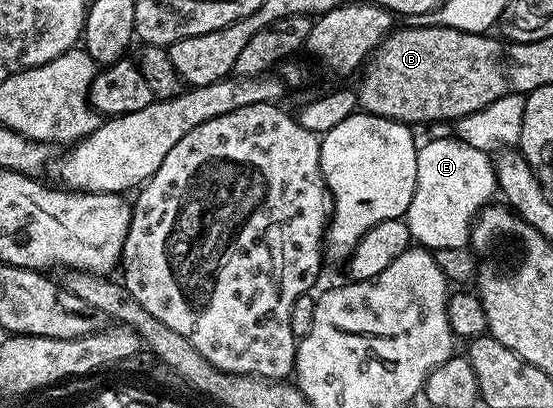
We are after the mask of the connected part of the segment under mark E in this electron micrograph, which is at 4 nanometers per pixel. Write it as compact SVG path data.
M435 137L418 146L417 183L405 220L416 246L430 249L464 247L471 239L471 225L486 205L497 197L495 162L488 150L450 137Z

